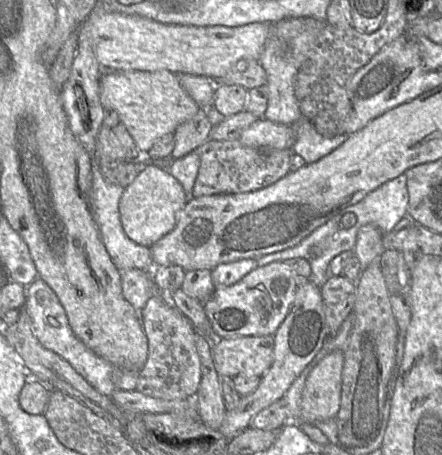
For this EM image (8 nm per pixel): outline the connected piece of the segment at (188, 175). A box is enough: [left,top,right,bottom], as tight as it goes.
[134,150,200,195]

